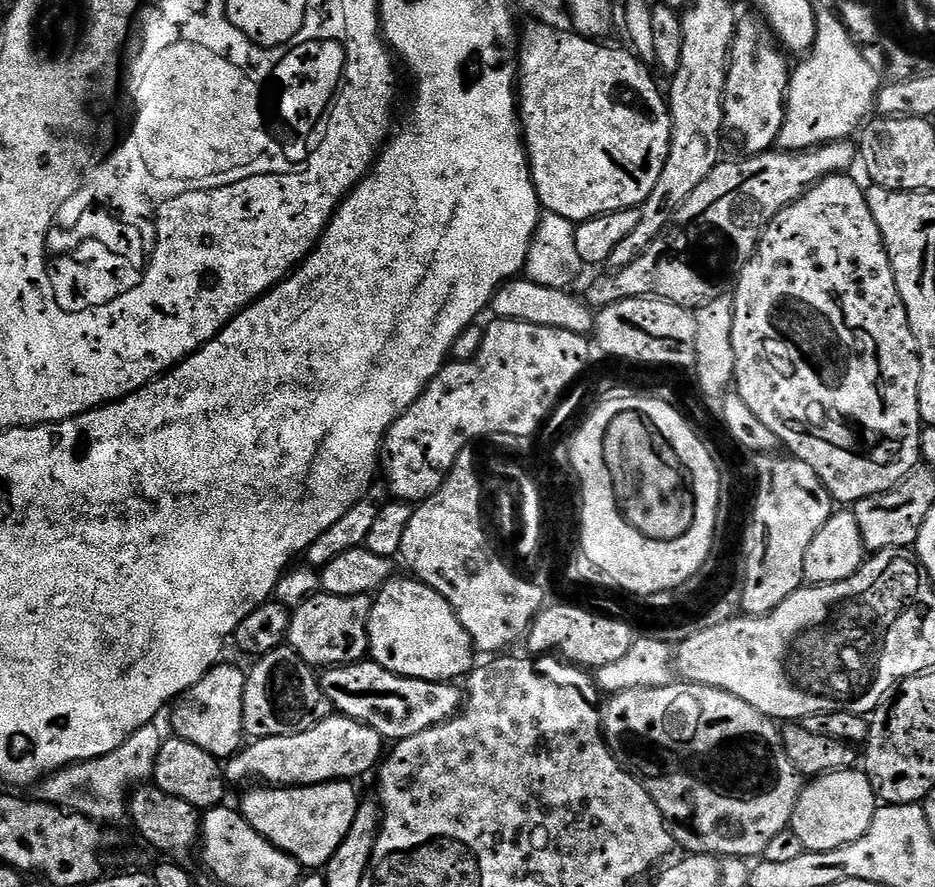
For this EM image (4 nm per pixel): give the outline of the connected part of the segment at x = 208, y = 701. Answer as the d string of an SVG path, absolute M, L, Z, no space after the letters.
M217 663L194 686L176 697L171 705L172 728L177 737L206 750L206 754L224 762L240 751L246 740L244 731L245 669L232 664Z

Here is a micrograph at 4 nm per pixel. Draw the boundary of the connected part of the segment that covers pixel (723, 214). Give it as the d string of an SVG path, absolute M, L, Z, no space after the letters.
M851 139L831 140L828 144L819 144L816 148L807 148L801 152L782 152L769 150L743 157L745 160L728 160L717 163L714 171L707 176L672 214L671 220L663 232L648 247L630 262L630 266L605 271L605 276L596 276L582 292L589 308L599 310L614 302L622 302L639 296L654 296L657 300L669 300L678 306L695 310L709 304L714 298L725 295L735 285L736 277L746 266L746 262L760 242L760 233L769 220L786 206L794 203L803 192L808 191L819 180L827 176L838 176L849 171L848 167L858 160L858 148Z

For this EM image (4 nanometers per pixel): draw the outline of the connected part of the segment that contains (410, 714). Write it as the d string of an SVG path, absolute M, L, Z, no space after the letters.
M365 658L359 664L338 664L334 668L323 669L318 679L322 694L326 694L329 705L339 715L349 716L378 730L378 734L388 742L405 740L414 734L422 734L422 730L430 730L438 726L444 720L451 720L460 711L466 699L465 693L461 689L459 692L455 683L399 676L378 666L371 658Z

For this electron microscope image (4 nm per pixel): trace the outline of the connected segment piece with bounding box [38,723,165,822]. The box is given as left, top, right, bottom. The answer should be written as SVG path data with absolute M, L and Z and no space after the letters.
M155 723L139 728L118 750L110 750L110 754L102 754L102 758L81 760L78 764L70 764L60 768L56 773L45 776L39 785L39 799L49 804L59 804L69 812L77 812L79 816L89 816L97 822L116 820L126 812L130 793L137 786L152 780L154 762L158 762L158 750L163 746L165 737L160 736Z

